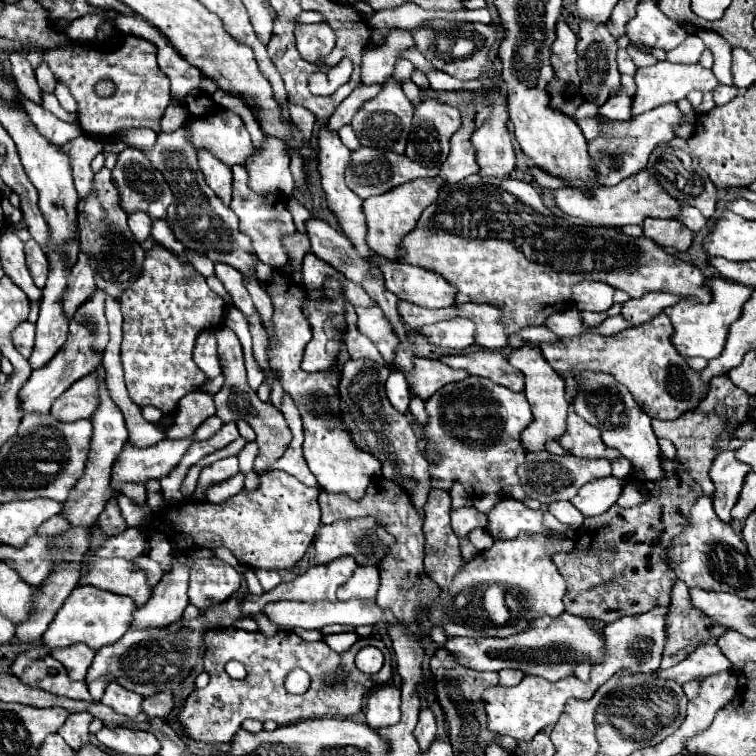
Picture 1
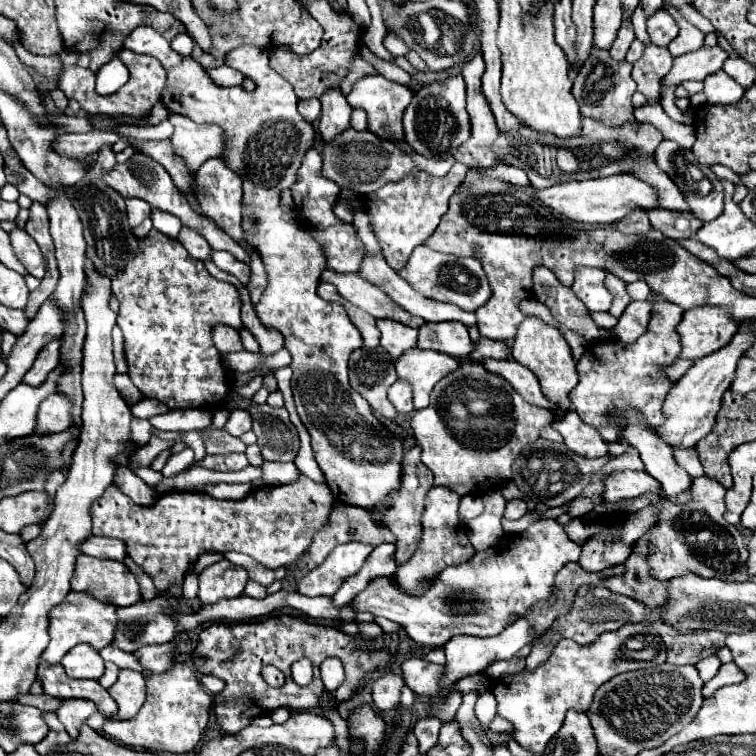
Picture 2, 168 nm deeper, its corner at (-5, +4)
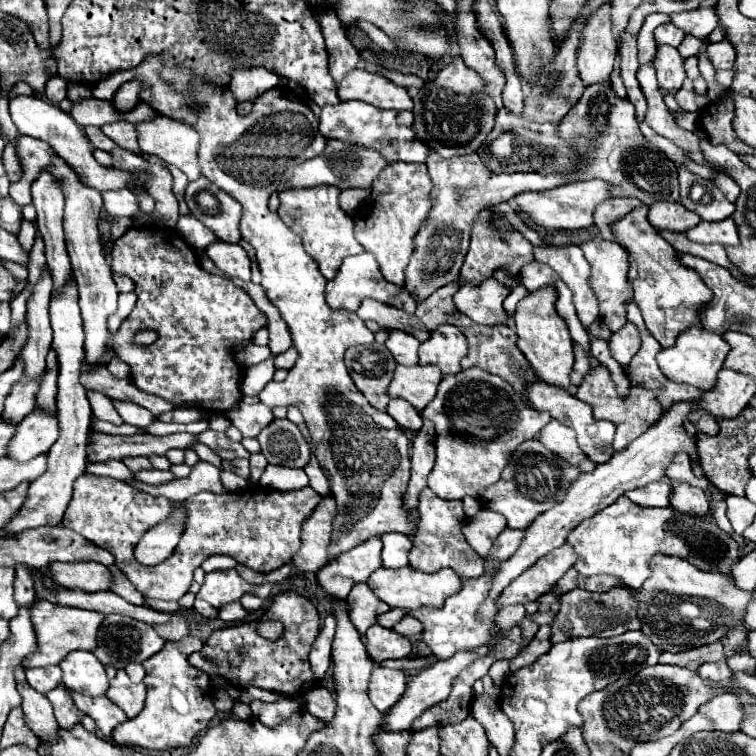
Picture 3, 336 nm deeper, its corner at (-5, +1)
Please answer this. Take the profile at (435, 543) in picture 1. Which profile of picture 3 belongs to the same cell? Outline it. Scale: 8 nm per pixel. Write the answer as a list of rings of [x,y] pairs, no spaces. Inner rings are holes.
[[[425,488],[419,494],[419,524],[417,534],[413,536],[413,550],[409,552],[409,566],[413,570],[437,572],[441,568],[453,568],[461,576],[479,576],[483,572],[483,558],[467,544],[463,536],[465,512],[461,500],[443,500],[431,488]]]

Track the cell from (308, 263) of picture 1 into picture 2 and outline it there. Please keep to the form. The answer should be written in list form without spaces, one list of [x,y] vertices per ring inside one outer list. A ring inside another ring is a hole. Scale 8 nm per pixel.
[[[325,269],[321,275],[321,281],[333,283],[347,301],[351,301],[353,305],[357,305],[359,309],[363,309],[375,319],[391,319],[391,321],[409,325],[413,329],[419,329],[421,325],[425,325],[425,319],[417,315],[409,315],[407,311],[397,307],[379,287],[365,283],[365,279],[361,279],[355,273],[341,275],[341,273]]]

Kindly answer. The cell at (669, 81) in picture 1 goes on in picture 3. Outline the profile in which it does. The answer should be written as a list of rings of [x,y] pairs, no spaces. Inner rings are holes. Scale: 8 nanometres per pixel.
[[[723,40],[723,42],[707,46],[707,58],[711,60],[711,64],[717,70],[733,68],[733,64],[735,64],[735,50],[733,50],[733,46],[727,40]]]

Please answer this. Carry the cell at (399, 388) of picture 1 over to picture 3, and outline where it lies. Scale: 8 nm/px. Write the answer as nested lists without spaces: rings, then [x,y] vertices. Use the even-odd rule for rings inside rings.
[[[393,398],[387,404],[387,414],[393,416],[393,420],[399,422],[401,428],[407,428],[407,430],[419,430],[421,424],[423,424],[423,420],[417,414],[417,410],[409,402],[399,400],[399,398]]]

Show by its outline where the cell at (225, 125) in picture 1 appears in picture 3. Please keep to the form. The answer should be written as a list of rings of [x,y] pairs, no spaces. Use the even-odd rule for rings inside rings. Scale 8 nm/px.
[[[157,116],[151,122],[137,124],[139,148],[145,154],[153,154],[167,164],[177,166],[189,180],[197,180],[199,172],[199,134],[193,126],[177,122],[173,118]]]

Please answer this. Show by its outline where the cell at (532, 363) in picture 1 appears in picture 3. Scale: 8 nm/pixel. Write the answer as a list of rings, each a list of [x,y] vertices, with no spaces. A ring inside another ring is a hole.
[[[545,286],[543,290],[537,290],[533,294],[527,294],[519,304],[515,312],[517,322],[517,346],[529,360],[529,366],[533,372],[547,384],[553,384],[555,388],[569,390],[571,388],[571,370],[573,370],[573,340],[569,336],[565,320],[555,310],[557,290],[555,286]]]

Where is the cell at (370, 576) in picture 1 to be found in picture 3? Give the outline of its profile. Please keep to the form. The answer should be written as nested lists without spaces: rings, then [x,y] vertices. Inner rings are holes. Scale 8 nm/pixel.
[[[391,532],[391,534],[383,534],[381,536],[383,540],[383,552],[381,552],[381,558],[383,558],[383,568],[403,568],[407,566],[407,554],[411,550],[411,540],[407,534],[397,534],[397,532]]]

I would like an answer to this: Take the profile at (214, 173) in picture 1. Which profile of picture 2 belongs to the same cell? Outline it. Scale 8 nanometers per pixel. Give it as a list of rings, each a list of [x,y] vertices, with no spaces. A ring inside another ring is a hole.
[[[209,159],[205,161],[199,171],[195,173],[195,181],[197,181],[197,187],[195,187],[195,201],[199,205],[199,211],[213,219],[217,223],[217,227],[221,227],[231,239],[239,241],[243,239],[243,229],[241,229],[241,219],[243,219],[243,213],[241,213],[241,197],[243,197],[243,191],[241,191],[241,179],[229,171],[229,167],[225,165],[223,159]]]

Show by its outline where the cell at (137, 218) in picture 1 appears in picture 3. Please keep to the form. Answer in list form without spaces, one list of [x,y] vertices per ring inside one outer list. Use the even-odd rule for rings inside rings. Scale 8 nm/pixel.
[[[111,190],[103,192],[105,210],[113,218],[135,218],[139,214],[139,200],[131,190]]]

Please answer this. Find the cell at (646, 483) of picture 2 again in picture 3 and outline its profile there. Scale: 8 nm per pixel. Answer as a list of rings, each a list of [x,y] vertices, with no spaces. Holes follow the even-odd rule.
[[[663,478],[663,480],[651,482],[649,486],[629,490],[629,494],[625,494],[625,496],[631,502],[641,504],[641,506],[659,506],[659,508],[663,508],[663,506],[669,506],[669,494],[671,494],[669,480]]]

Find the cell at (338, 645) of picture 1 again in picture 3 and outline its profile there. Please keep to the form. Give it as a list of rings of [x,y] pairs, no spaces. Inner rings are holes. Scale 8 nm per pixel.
[[[373,624],[365,636],[367,652],[371,654],[373,662],[381,662],[387,658],[405,658],[411,652],[411,642],[405,636],[379,624]]]

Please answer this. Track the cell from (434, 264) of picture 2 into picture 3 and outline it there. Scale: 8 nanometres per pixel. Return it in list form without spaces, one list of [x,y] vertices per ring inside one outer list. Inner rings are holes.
[[[461,276],[457,282],[461,286],[457,294],[453,294],[453,304],[461,314],[469,316],[477,324],[489,326],[507,320],[503,300],[507,298],[509,290],[503,284],[499,284],[495,278],[487,278],[487,282],[481,282],[479,286],[469,286],[469,282],[461,282]]]

